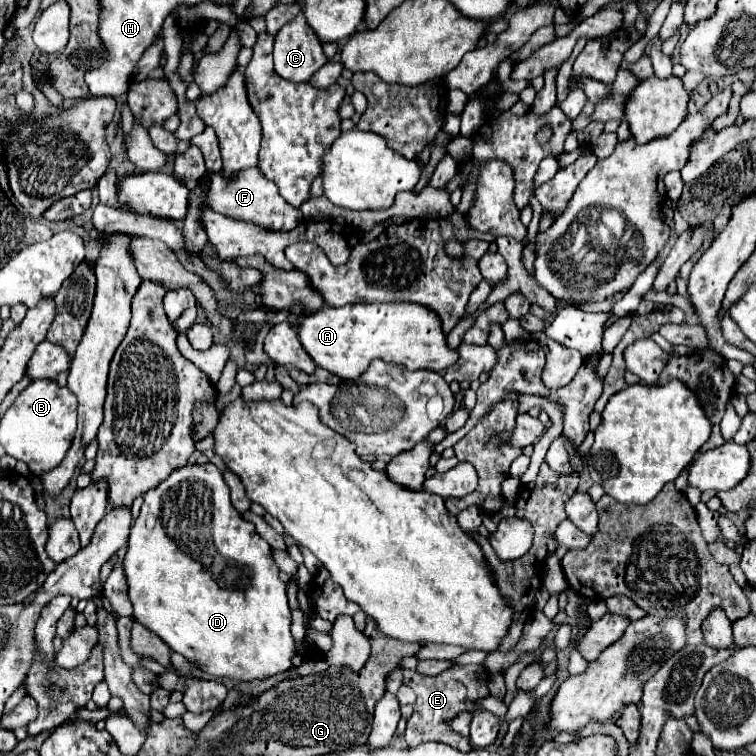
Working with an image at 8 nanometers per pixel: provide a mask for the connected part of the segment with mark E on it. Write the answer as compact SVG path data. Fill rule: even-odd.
M457 665L451 667L443 673L439 673L439 677L423 677L417 671L403 671L403 683L407 687L411 687L417 695L417 701L413 703L413 715L407 721L407 729L405 729L405 741L409 747L417 747L425 741L437 741L437 743L445 743L451 745L459 751L471 751L471 745L465 737L461 737L459 733L451 731L447 727L447 721L457 717L461 711L469 711L475 713L475 701L489 697L489 689L487 689L487 671L483 665Z

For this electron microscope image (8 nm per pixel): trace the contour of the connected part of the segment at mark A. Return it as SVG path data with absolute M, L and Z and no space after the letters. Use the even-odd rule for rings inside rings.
M367 303L367 305L345 305L345 307L321 307L315 313L309 313L297 325L297 335L303 349L315 361L317 367L331 371L341 379L357 379L369 367L371 359L383 359L385 363L403 365L405 369L431 369L443 373L449 365L457 361L457 351L451 351L445 343L445 335L441 331L439 317L425 309L423 305L411 303Z

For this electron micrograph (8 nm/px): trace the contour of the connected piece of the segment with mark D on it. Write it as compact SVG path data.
M213 463L205 465L185 465L181 469L175 469L163 485L147 491L143 495L143 507L141 515L131 527L129 535L129 551L123 561L123 571L129 583L129 599L133 603L133 619L145 625L149 631L159 635L175 653L183 655L189 663L197 665L203 673L209 673L219 679L231 679L231 681L253 681L253 679L269 679L275 675L281 675L293 667L291 659L295 655L295 639L291 635L291 609L287 603L287 587L279 579L279 567L275 565L271 557L271 547L267 541L263 541L253 525L241 517L241 513L231 505L229 499L229 487L223 481L221 471Z

